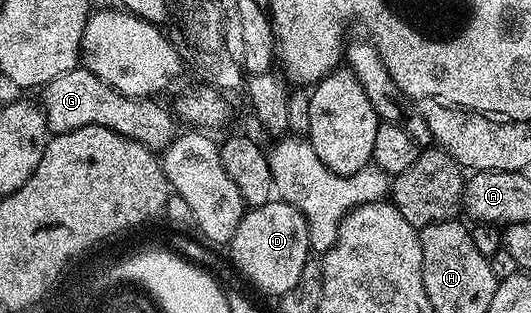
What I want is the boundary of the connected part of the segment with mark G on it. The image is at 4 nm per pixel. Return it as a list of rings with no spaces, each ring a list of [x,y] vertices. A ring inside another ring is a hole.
[[[81,65],[47,83],[41,88],[40,94],[40,106],[46,114],[46,123],[55,135],[80,129],[84,125],[104,125],[126,139],[149,147],[155,153],[165,151],[176,137],[176,119],[169,106],[161,107],[158,104],[161,102],[154,99],[133,99],[122,95]]]

